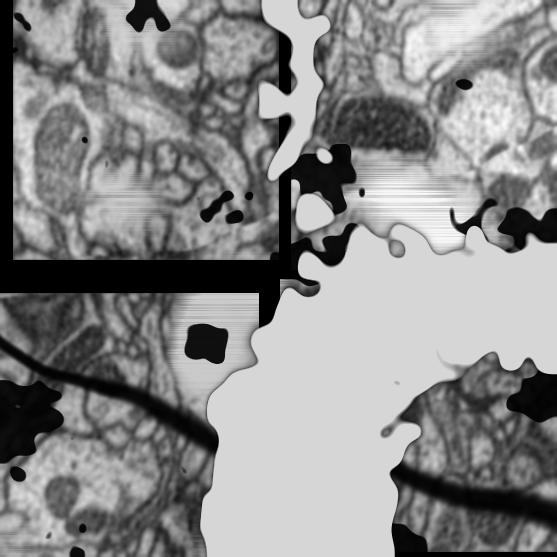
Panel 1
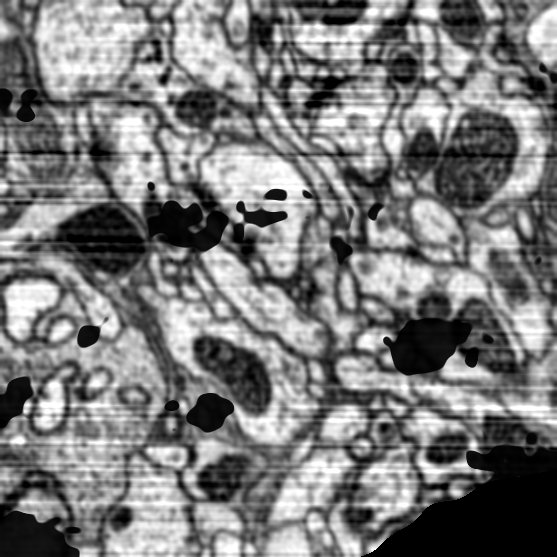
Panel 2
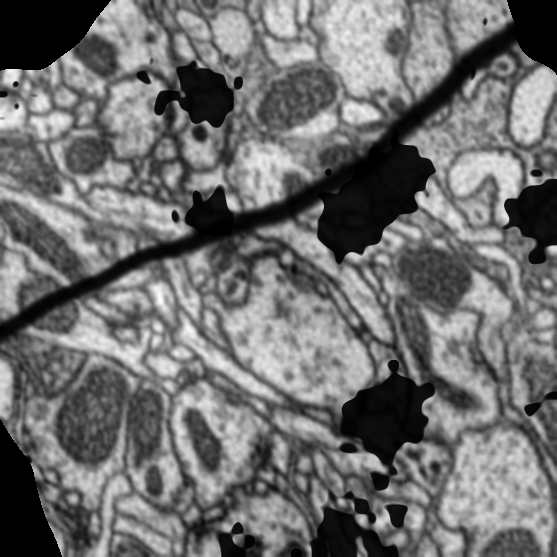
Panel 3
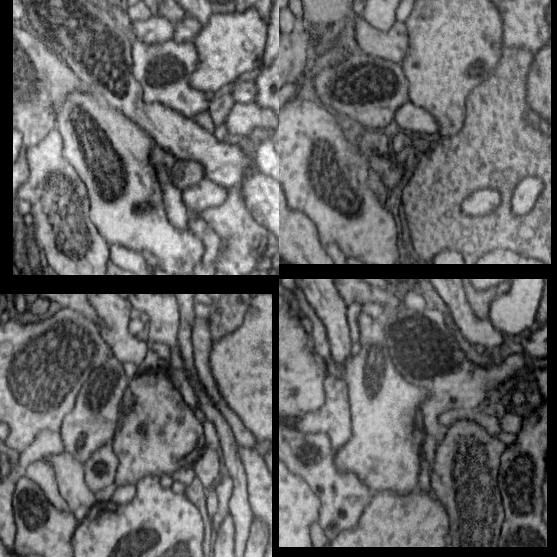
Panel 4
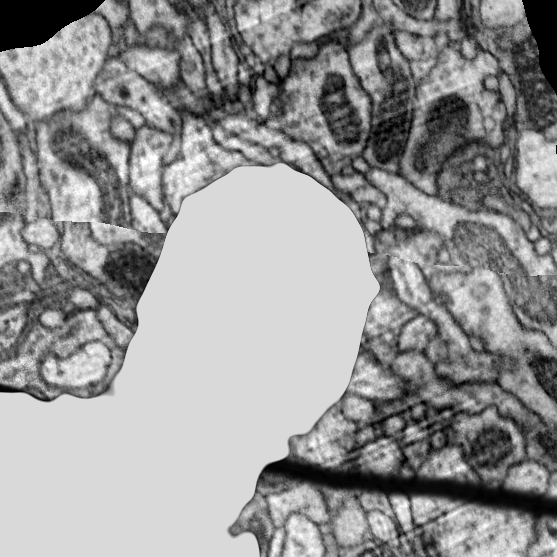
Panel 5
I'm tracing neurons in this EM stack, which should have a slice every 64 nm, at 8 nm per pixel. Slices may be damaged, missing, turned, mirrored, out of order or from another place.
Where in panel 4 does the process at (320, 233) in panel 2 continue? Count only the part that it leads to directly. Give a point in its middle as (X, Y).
(226, 315)

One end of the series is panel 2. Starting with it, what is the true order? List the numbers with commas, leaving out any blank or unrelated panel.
2, 4, 3, 5, 1

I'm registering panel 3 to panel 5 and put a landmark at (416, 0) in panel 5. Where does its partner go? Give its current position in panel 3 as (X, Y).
(126, 554)

